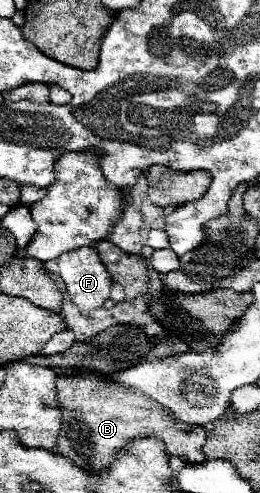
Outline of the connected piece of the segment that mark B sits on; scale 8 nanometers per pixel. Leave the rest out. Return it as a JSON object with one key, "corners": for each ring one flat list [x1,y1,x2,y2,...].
{"corners":[[86,371,58,377,56,387,62,411,62,433,58,437,58,453,70,459,70,463,84,469,86,473,98,475,106,471,114,463,116,453,126,449,138,437,160,439,170,457,180,457,186,463,206,461,206,455,202,451,206,443,204,427,194,427,174,419,174,415,170,415,166,407,142,393,118,385,108,387,102,375]]}

